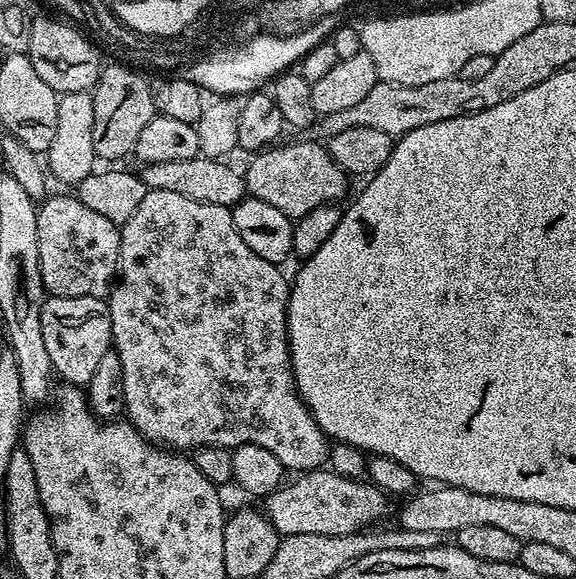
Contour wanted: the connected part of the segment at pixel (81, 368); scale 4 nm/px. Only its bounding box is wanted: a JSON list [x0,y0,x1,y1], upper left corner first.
[41,297,113,385]

